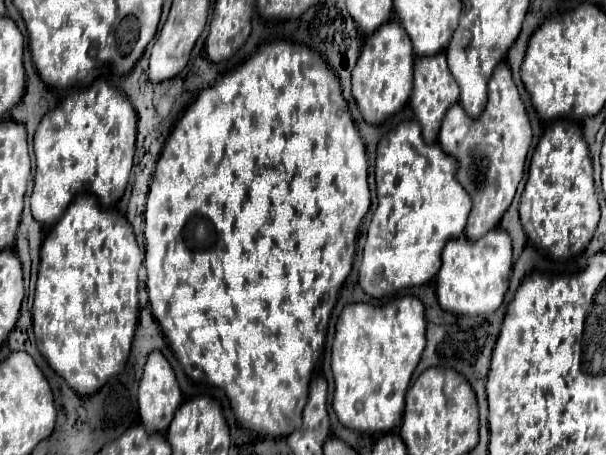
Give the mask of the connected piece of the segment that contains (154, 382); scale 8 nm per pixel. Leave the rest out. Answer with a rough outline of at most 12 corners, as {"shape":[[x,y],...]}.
{"shape":[[149,352],[137,390],[143,426],[165,432],[183,396],[173,368]]}

